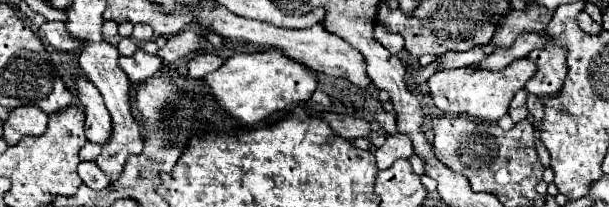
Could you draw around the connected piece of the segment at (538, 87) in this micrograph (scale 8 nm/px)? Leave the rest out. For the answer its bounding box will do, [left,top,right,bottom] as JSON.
[526,49,566,95]

